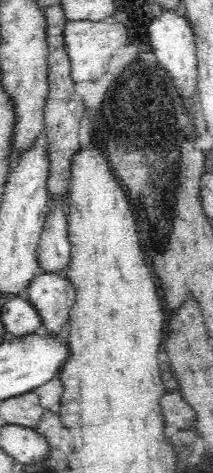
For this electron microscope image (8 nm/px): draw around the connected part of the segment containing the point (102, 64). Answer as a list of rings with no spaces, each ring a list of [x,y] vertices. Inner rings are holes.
[[[118,18],[69,20],[64,28],[64,36],[73,78],[77,85],[88,88],[108,72],[111,58],[128,42],[128,28],[118,22]]]

